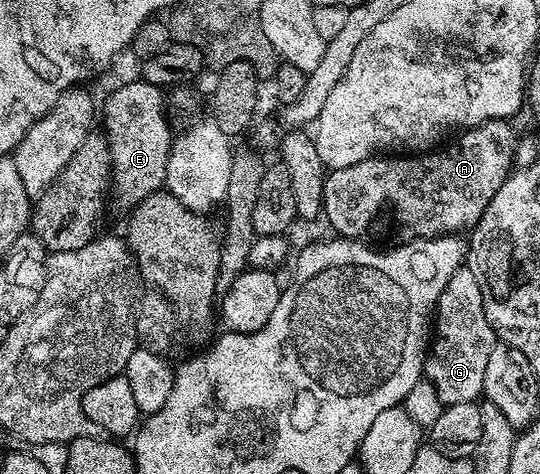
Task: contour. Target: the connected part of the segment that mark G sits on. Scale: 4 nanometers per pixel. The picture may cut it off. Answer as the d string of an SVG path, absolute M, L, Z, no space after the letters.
M461 268L454 272L454 276L450 276L450 280L446 284L446 288L442 288L442 296L436 302L434 311L434 333L430 338L430 349L424 359L423 377L438 392L441 403L444 406L450 404L462 404L463 402L475 402L483 395L484 381L486 380L486 360L490 360L490 348L496 345L498 339L496 334L490 328L490 320L486 320L486 308L482 308L482 288L478 288L478 279L474 277L474 272L467 268Z

